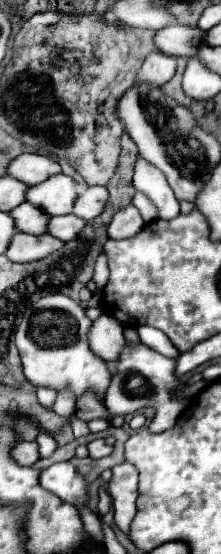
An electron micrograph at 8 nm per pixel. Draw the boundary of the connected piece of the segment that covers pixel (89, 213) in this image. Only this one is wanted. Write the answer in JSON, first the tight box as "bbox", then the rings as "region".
{"bbox":[73,186,107,220],"region":[[[89,186],[75,202],[73,214],[83,218],[83,220],[93,220],[95,216],[99,216],[99,212],[103,212],[105,204],[107,204],[107,188],[103,186]]]}

